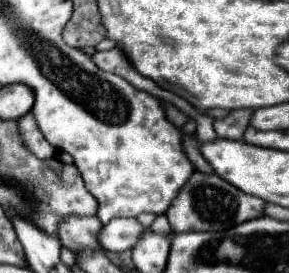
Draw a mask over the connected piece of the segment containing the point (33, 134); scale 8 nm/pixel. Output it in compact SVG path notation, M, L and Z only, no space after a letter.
M27 113L19 119L19 129L21 129L21 137L23 137L23 141L31 153L35 153L41 159L55 157L55 147L49 145L49 141L45 141L43 133L37 127L33 113Z

